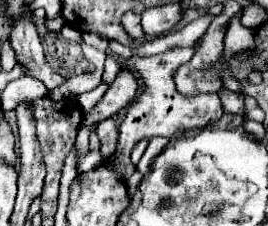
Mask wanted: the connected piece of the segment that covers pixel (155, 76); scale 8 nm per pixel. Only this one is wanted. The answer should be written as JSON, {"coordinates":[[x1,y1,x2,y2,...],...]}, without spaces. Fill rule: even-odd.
{"coordinates":[[83,33,83,41,94,47,97,50,105,52,107,55,113,56,121,66,133,66,135,70,139,70,139,74,143,76,145,80,145,92,139,96,137,102,133,102,129,108,127,108,127,116,123,120,123,124,119,126,119,144,117,144,117,150,115,154,109,158,109,166,113,168,113,172,119,176,119,180,127,182,129,176,135,172,135,164,131,162,131,150,133,146,143,140,143,138,149,138,149,136,157,136,157,134,167,134,167,138,175,138,187,130,193,130,193,128,205,128,209,126,211,122,217,122,221,116,223,116,223,108,221,108,221,102,219,102,219,96,217,94,197,94,197,96,183,96,175,90,175,82,173,82,173,74,175,70,189,62,191,56,195,54,199,47,201,39,199,39,191,48,175,48,175,50,169,50,165,54,157,54,157,56,149,56,149,58,139,58,139,56,133,56,133,58,122,59,116,57,109,49,107,45,107,39,101,38,93,33]]}

